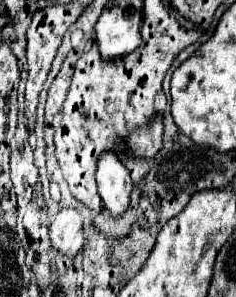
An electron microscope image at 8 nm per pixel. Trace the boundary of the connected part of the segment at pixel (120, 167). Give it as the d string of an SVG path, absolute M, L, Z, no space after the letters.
M106 150L100 154L96 182L104 206L112 212L112 216L120 216L120 212L128 208L132 180L130 172L124 172L124 164L116 152Z

